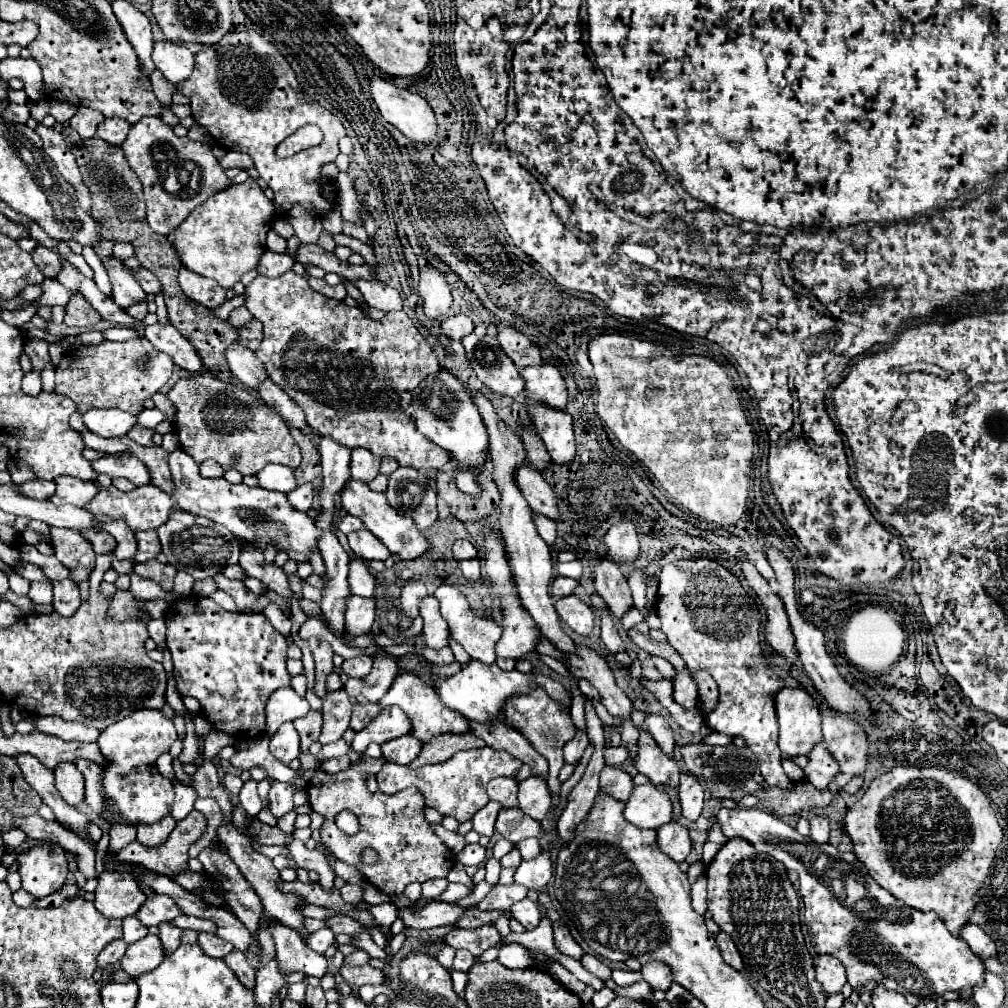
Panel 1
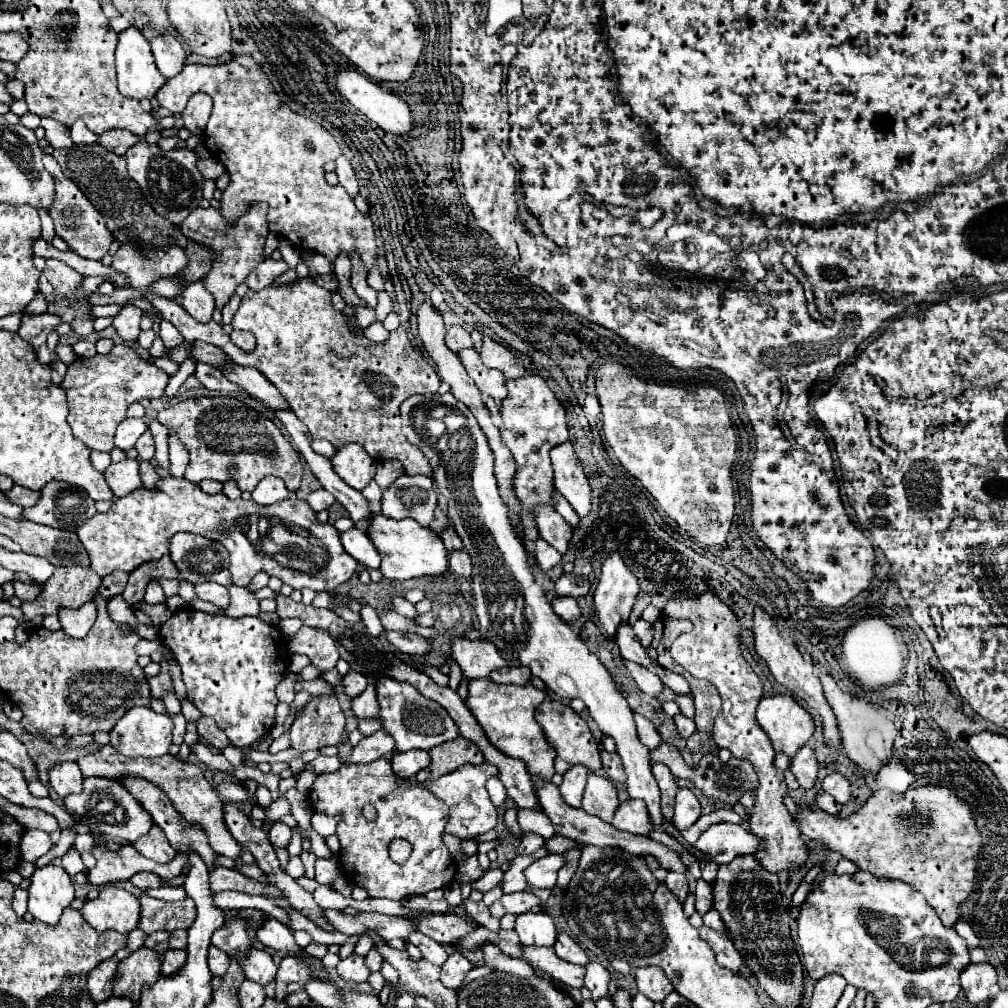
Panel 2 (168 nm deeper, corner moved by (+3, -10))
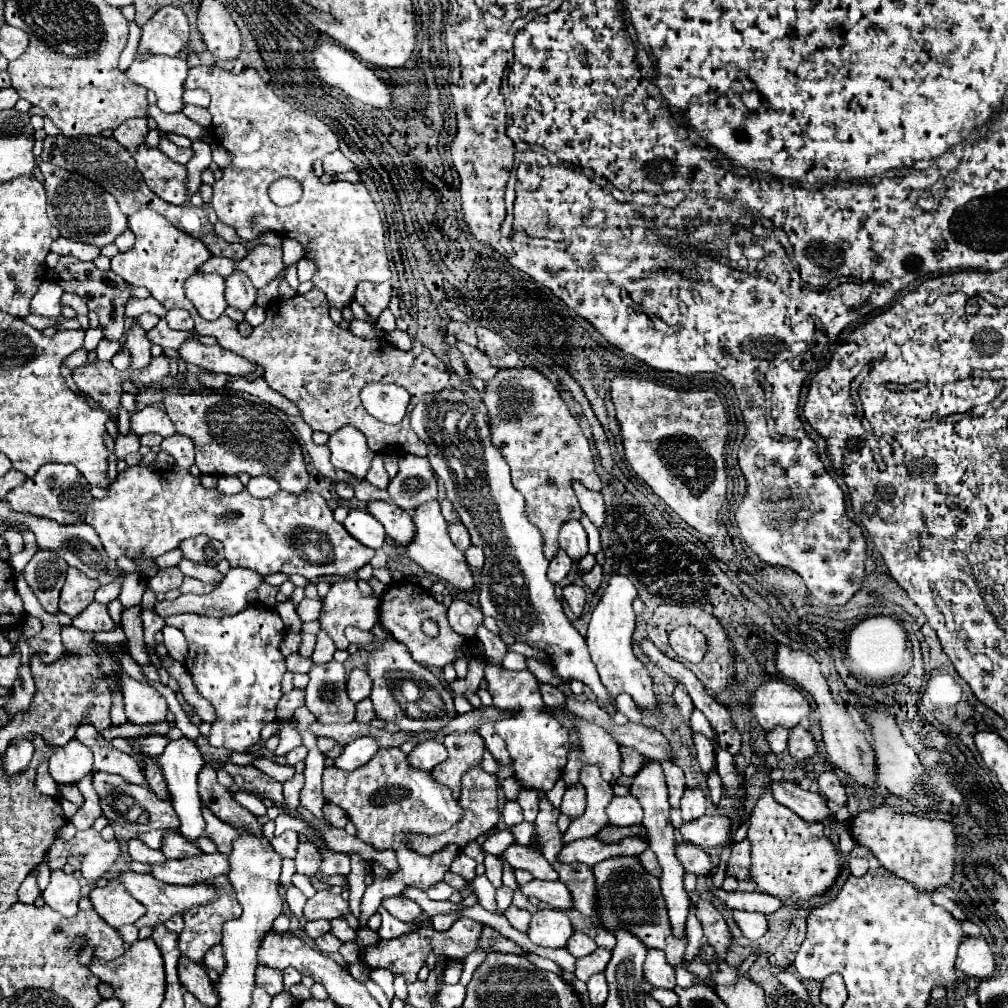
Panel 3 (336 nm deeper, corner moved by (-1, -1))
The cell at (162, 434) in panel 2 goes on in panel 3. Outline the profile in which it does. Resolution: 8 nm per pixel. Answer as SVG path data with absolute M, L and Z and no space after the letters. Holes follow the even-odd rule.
M180 433L172 435L172 437L166 437L160 445L166 453L174 455L176 464L180 467L190 469L195 463L195 452L192 439L190 437L184 437Z

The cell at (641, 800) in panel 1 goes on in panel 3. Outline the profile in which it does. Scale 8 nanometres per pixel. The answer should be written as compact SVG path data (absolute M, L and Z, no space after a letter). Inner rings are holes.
M632 795L612 797L610 805L606 807L606 813L608 813L610 825L628 827L628 825L640 825L642 823L642 807Z

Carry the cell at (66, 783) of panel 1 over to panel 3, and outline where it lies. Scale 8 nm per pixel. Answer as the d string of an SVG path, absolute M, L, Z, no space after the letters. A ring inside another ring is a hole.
M72 739L68 745L54 751L50 757L50 775L58 785L70 785L78 783L86 773L92 769L92 751Z

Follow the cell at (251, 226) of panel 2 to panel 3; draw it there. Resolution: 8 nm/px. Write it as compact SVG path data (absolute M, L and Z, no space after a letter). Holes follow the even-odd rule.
M234 271L228 279L226 279L226 301L230 307L240 309L240 311L248 311L254 305L256 299L256 289L252 285L252 281L248 281L246 273Z

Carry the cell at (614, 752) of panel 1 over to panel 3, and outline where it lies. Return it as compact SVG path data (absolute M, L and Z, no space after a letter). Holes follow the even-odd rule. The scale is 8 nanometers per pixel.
M622 747L622 773L628 777L634 777L640 769L640 765L644 765L644 761L648 761L648 757L644 757L642 753L638 753L636 749L628 749Z

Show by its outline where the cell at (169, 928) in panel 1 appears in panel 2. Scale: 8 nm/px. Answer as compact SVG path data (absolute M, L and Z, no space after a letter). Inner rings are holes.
M166 950L166 954L162 956L162 974L164 976L174 974L180 968L180 964L184 962L184 958L186 958L184 950Z

